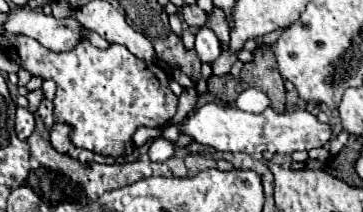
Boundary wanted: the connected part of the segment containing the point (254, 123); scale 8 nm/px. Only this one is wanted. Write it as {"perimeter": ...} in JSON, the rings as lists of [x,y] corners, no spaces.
{"perimeter":[[[203,104],[197,112],[191,112],[183,122],[179,122],[181,134],[187,134],[193,142],[213,146],[219,152],[247,152],[251,156],[261,156],[261,152],[269,150],[271,154],[291,154],[295,150],[313,150],[325,146],[333,132],[329,124],[319,122],[307,110],[295,110],[277,114],[275,110],[267,108],[261,114],[243,112],[235,106],[225,104]]]}

